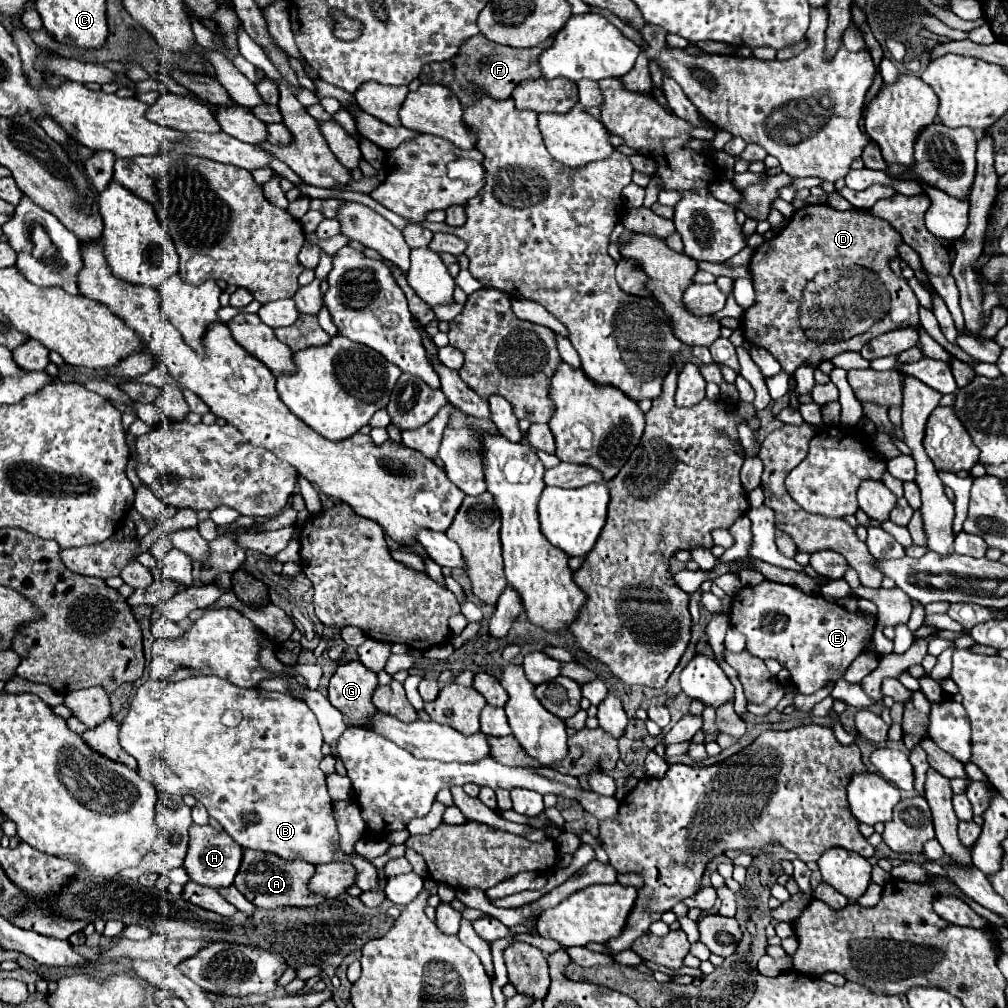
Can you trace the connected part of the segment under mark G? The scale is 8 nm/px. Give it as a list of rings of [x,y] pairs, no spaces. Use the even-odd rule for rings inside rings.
[[[360,660],[338,664],[328,684],[328,700],[346,716],[348,724],[364,726],[376,712],[372,704],[372,692],[376,684],[376,674]]]

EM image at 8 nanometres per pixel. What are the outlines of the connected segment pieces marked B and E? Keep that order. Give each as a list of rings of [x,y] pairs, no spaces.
[[[194,676],[194,678],[186,678],[186,680],[180,680],[180,682],[154,682],[154,680],[148,680],[144,682],[132,704],[130,704],[130,710],[128,714],[124,716],[122,720],[122,726],[120,726],[120,744],[122,748],[132,754],[136,760],[138,760],[138,774],[150,782],[158,792],[168,792],[168,794],[190,794],[194,796],[196,800],[200,800],[208,814],[212,818],[218,820],[218,824],[234,838],[234,842],[238,842],[242,848],[250,848],[250,850],[260,850],[260,852],[268,852],[268,854],[276,854],[284,860],[292,860],[292,858],[300,858],[300,860],[308,860],[310,864],[328,864],[328,862],[350,862],[356,872],[358,872],[358,888],[360,890],[378,890],[380,886],[380,880],[378,880],[378,870],[376,866],[366,860],[364,856],[360,854],[346,854],[342,848],[340,848],[340,834],[338,834],[338,828],[336,828],[336,820],[332,816],[332,800],[326,792],[326,778],[322,774],[322,770],[318,768],[320,760],[322,760],[322,732],[320,732],[320,726],[318,726],[318,720],[316,716],[312,716],[312,710],[304,704],[304,700],[300,698],[294,698],[290,694],[282,694],[282,692],[268,692],[268,690],[260,690],[260,688],[240,688],[224,678],[218,678],[218,676]]]
[[[764,580],[758,586],[746,586],[732,598],[730,624],[744,632],[746,650],[758,658],[774,658],[792,672],[794,686],[802,694],[814,694],[828,680],[838,680],[850,662],[864,650],[864,642],[872,636],[872,624],[856,612],[824,600],[808,596],[800,588]]]

